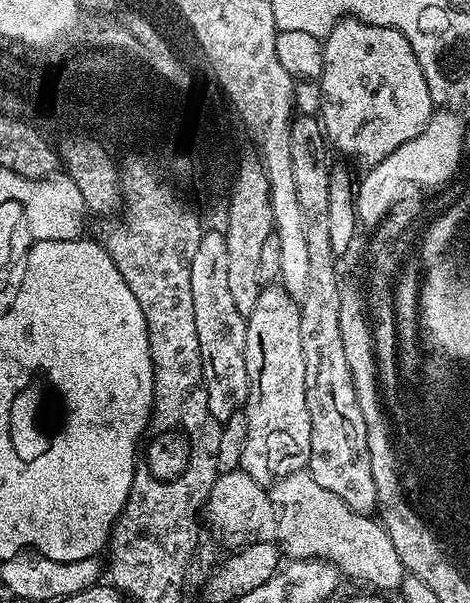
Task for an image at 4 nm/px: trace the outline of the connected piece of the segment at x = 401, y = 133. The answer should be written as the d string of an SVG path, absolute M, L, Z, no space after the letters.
M350 16L342 19L327 33L323 48L323 114L321 125L329 139L343 154L356 158L363 168L370 168L401 144L413 140L426 128L433 111L433 89L422 74L423 65L399 30L378 26Z

